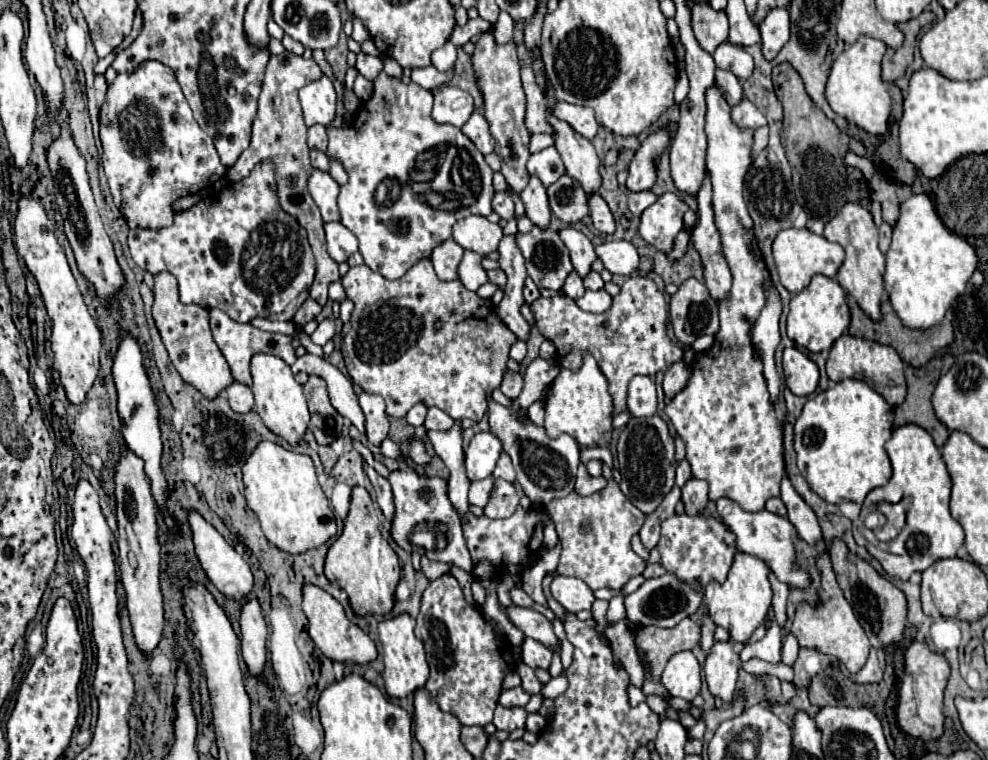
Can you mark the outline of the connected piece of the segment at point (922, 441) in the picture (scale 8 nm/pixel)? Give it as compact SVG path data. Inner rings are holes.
M901 426L901 428L893 430L893 436L885 448L887 448L887 456L893 466L893 476L885 486L875 488L867 494L867 498L863 502L863 514L865 514L865 508L875 510L875 506L879 502L895 504L901 498L909 496L911 508L907 510L905 528L899 532L899 536L895 540L891 540L891 542L887 542L887 546L883 546L887 552L883 552L881 548L867 542L867 533L864 533L863 527L854 530L853 536L859 545L865 546L869 550L869 554L873 558L877 558L881 562L887 576L891 576L891 578L897 576L901 580L909 580L909 576L913 572L923 572L925 568L929 568L933 562L937 562L941 558L956 556L957 550L964 545L965 534L963 534L963 528L959 526L959 522L955 522L951 518L951 512L949 512L951 478L947 474L939 448L935 446L935 442L931 442L931 434L927 434L925 430L919 430L919 426Z

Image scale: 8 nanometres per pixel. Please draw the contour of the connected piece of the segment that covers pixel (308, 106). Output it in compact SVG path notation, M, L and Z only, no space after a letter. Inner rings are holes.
M323 76L319 82L311 82L299 90L299 100L303 108L303 118L307 126L329 126L335 118L335 106L337 106L337 94L333 88L333 82Z

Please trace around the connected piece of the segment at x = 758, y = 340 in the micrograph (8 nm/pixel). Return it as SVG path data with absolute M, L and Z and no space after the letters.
M769 284L767 288L767 306L763 308L761 316L757 318L755 326L753 326L753 344L755 350L759 352L761 360L763 360L763 374L771 392L771 398L779 396L779 374L775 370L775 348L779 344L779 316L781 316L781 298L775 290L773 284Z

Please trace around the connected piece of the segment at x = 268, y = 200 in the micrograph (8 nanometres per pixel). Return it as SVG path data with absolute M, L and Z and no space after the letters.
M271 160L259 162L251 174L239 182L229 182L223 190L209 194L183 214L175 214L175 222L163 230L131 230L129 250L141 270L171 272L179 282L183 304L199 304L203 308L219 308L237 322L249 322L255 316L267 320L293 320L299 306L309 296L315 276L315 256L309 248L307 232L299 222L281 210L277 200L275 166Z

